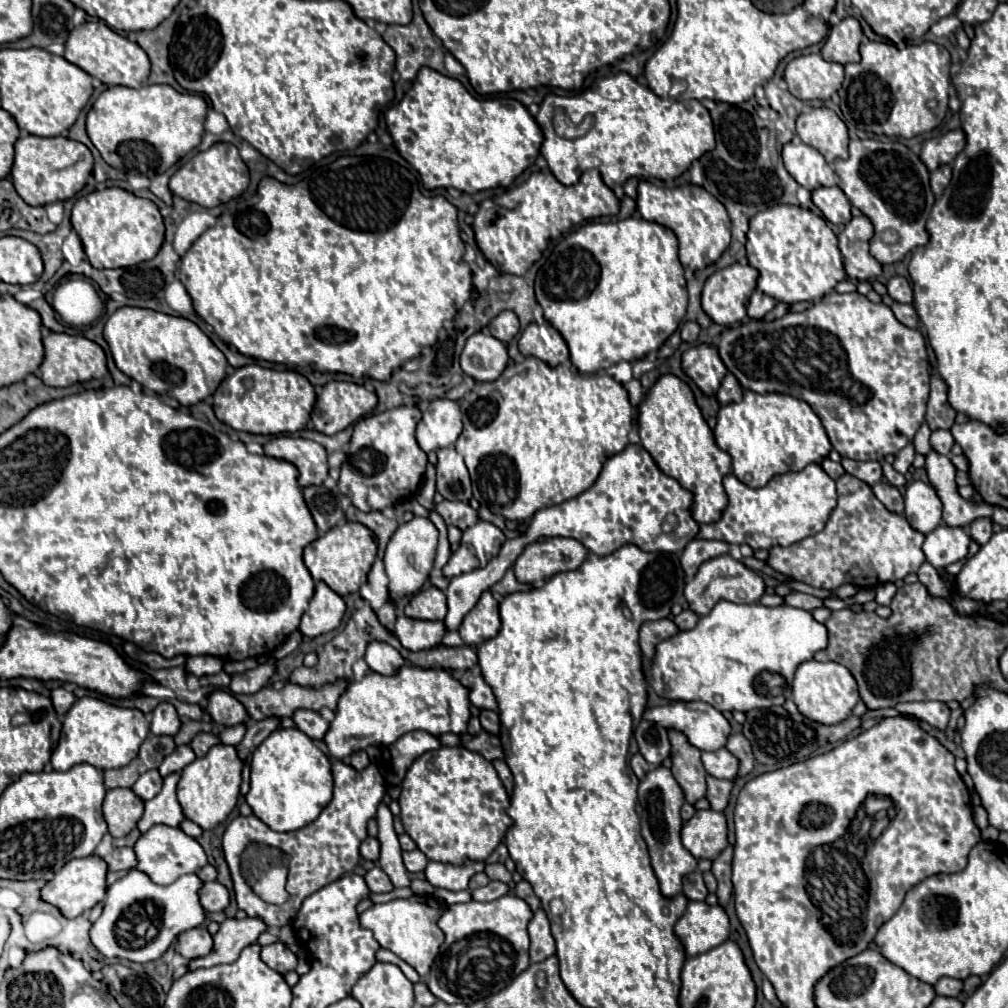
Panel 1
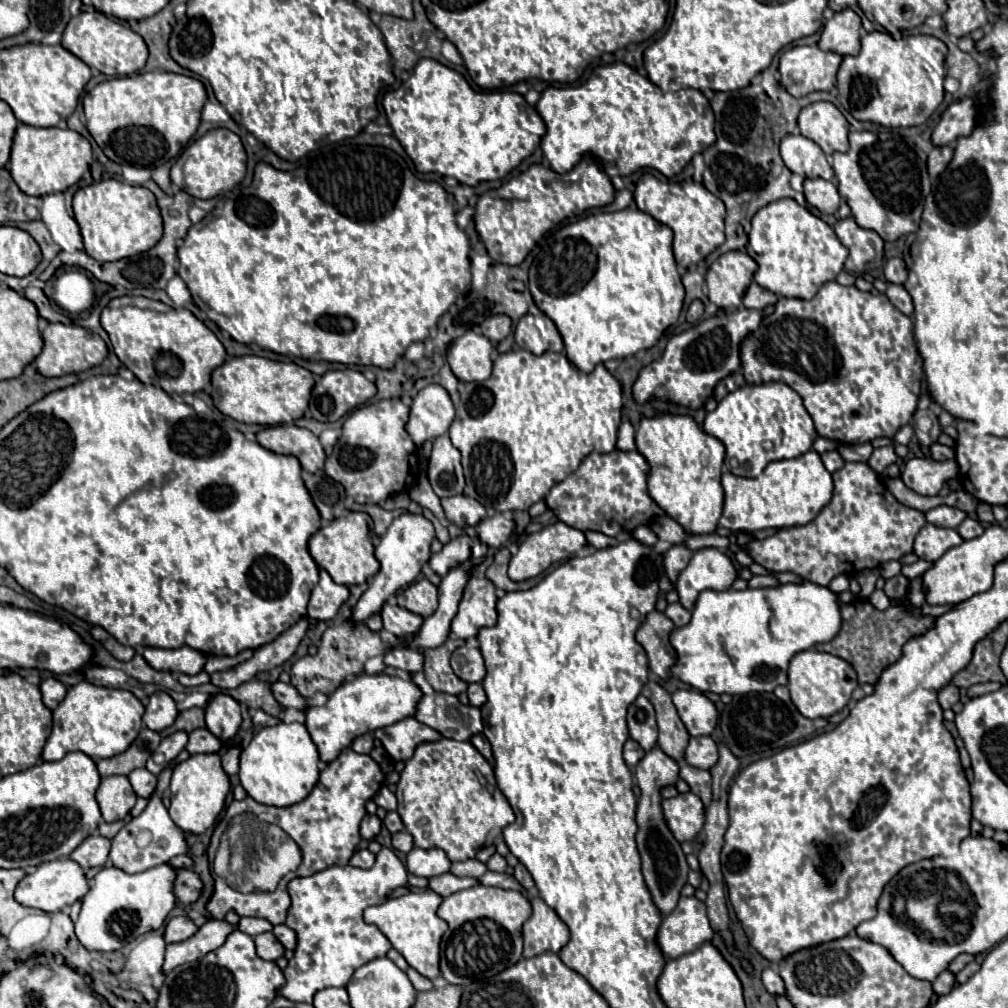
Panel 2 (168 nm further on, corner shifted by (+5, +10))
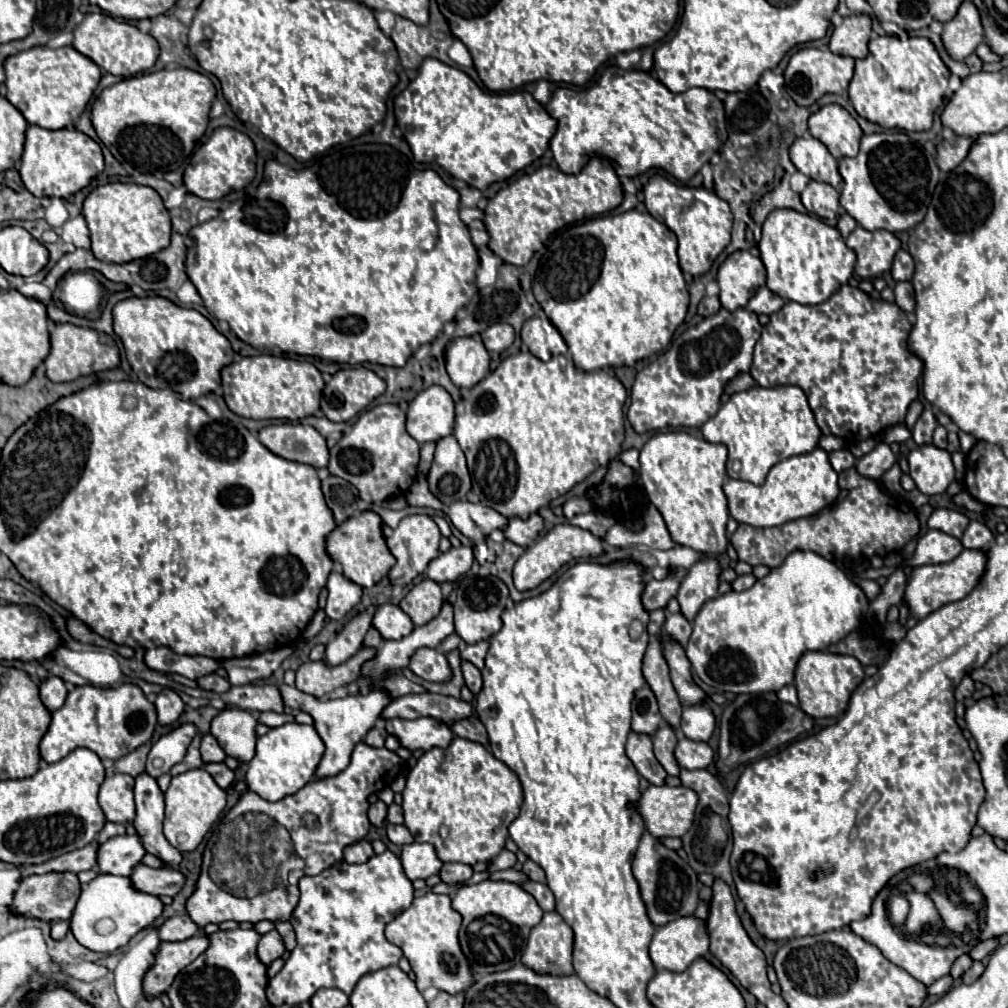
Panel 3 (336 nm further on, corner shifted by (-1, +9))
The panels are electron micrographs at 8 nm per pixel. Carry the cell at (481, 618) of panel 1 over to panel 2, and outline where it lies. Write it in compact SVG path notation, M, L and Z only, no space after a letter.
M474 576L466 582L464 594L458 606L458 614L452 620L452 632L466 640L474 638L480 628L496 624L496 588L484 576Z

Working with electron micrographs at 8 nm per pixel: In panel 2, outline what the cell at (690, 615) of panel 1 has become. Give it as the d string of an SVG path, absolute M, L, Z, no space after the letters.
M678 602L676 604L668 604L668 608L664 610L664 614L674 622L676 628L688 624L688 620L690 620L690 612L682 604L678 604Z

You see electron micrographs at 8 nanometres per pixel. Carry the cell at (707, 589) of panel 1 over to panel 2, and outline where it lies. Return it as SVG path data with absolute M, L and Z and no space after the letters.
M718 548L696 550L688 568L678 576L676 592L680 594L680 604L688 610L704 590L728 590L736 580L736 568L732 560Z

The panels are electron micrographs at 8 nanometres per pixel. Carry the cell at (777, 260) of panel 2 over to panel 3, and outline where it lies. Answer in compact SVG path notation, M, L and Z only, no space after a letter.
M774 209L766 217L758 249L768 273L766 287L786 301L818 305L830 299L830 295L838 291L840 285L848 283L854 273L856 253L846 247L840 231L794 209Z

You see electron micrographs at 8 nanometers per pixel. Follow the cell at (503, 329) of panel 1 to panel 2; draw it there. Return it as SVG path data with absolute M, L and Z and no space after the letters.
M500 314L500 316L490 316L490 318L486 318L486 320L480 324L480 330L482 330L482 334L484 334L492 344L498 344L498 342L502 342L502 340L510 334L512 322L510 322L510 318L504 316L504 314Z

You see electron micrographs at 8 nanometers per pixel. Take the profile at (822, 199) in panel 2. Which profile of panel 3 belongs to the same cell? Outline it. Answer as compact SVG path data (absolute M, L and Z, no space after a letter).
M810 181L805 190L800 195L801 201L806 209L822 217L822 219L836 219L838 217L838 191L820 181Z

